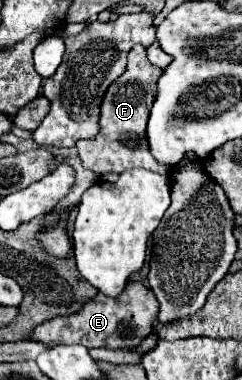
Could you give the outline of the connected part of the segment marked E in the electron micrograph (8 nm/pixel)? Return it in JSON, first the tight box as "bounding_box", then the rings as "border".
{"bounding_box":[31,282,157,348],"border":[[[129,282],[121,298],[105,298],[103,294],[97,294],[77,314],[53,318],[37,326],[37,330],[33,330],[31,340],[39,340],[49,346],[83,344],[87,348],[133,348],[139,346],[145,336],[151,334],[151,324],[155,318],[157,318],[155,294],[141,282]]]}

